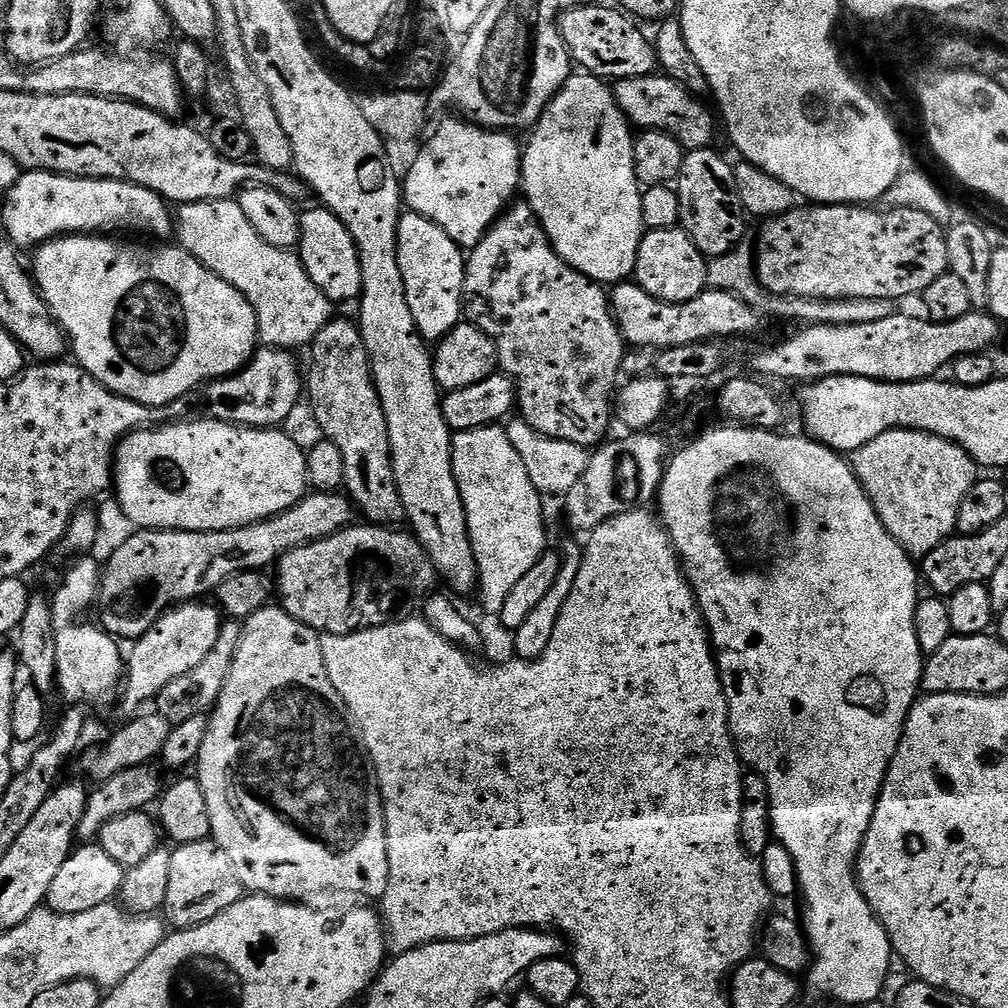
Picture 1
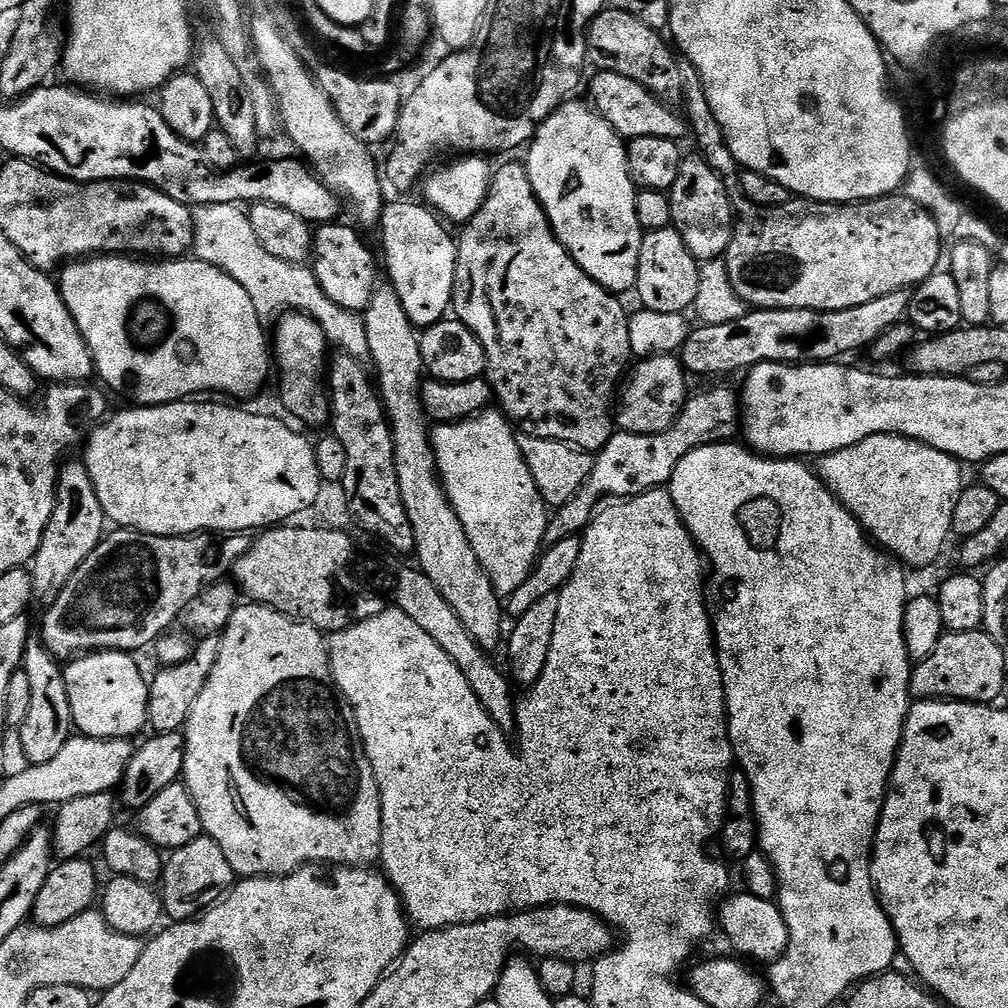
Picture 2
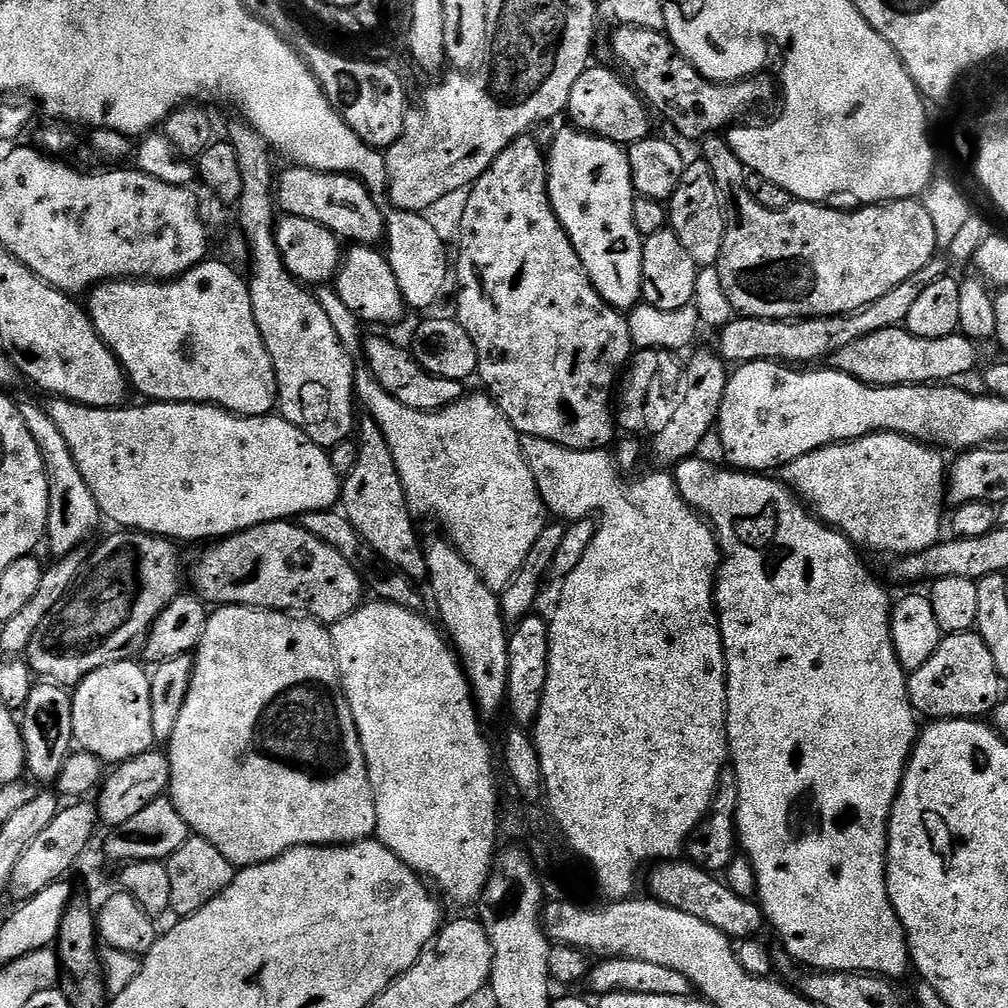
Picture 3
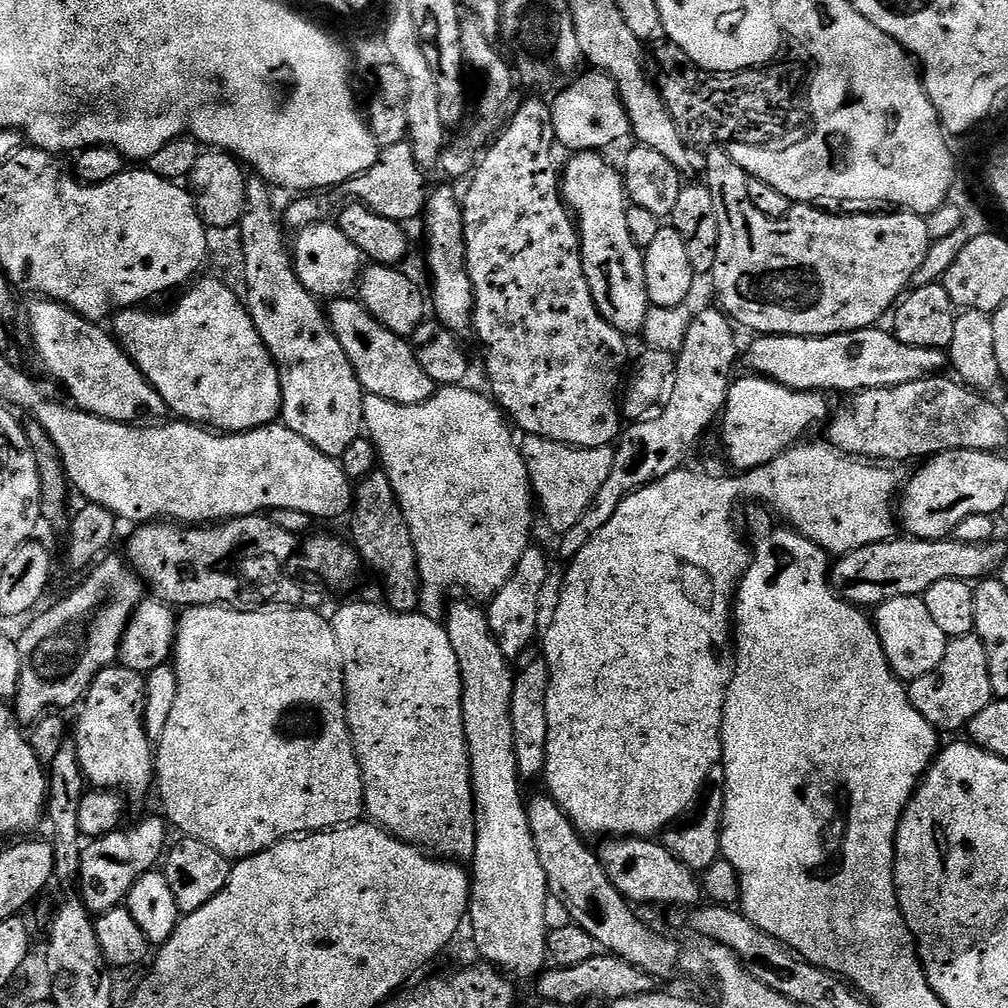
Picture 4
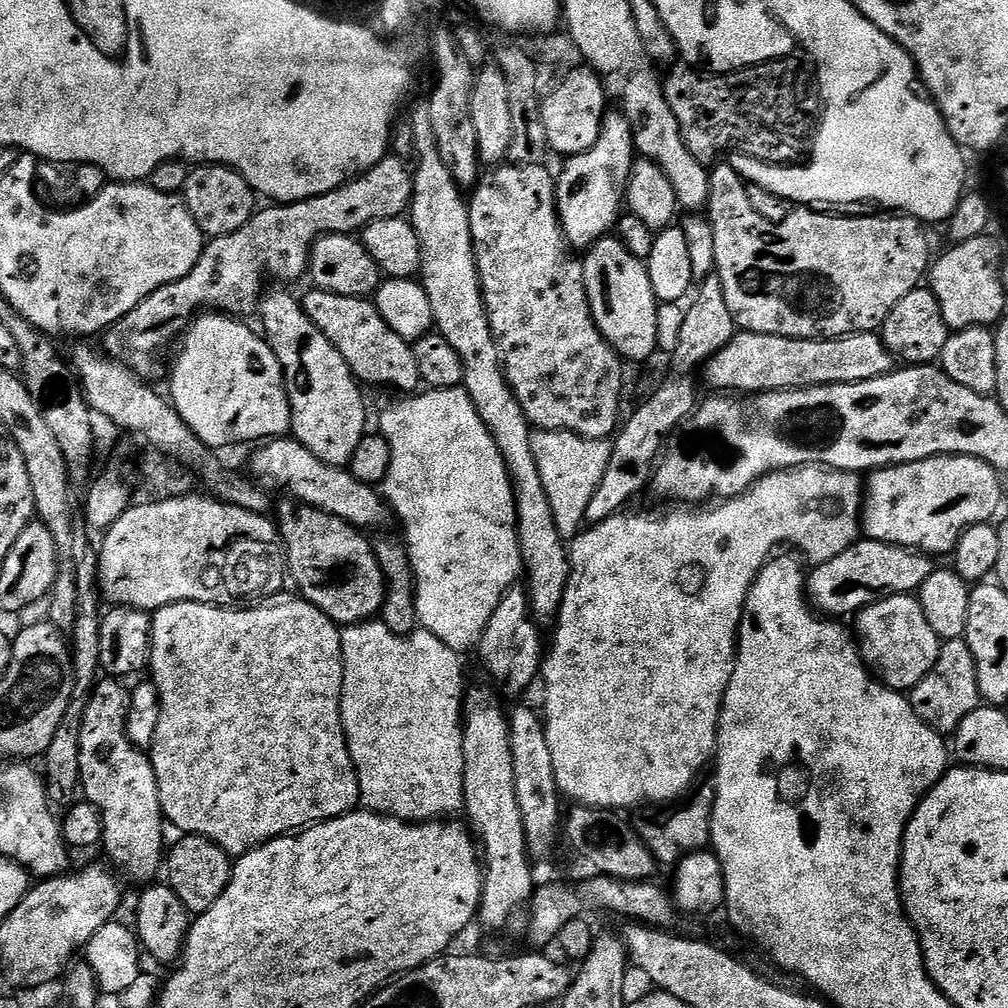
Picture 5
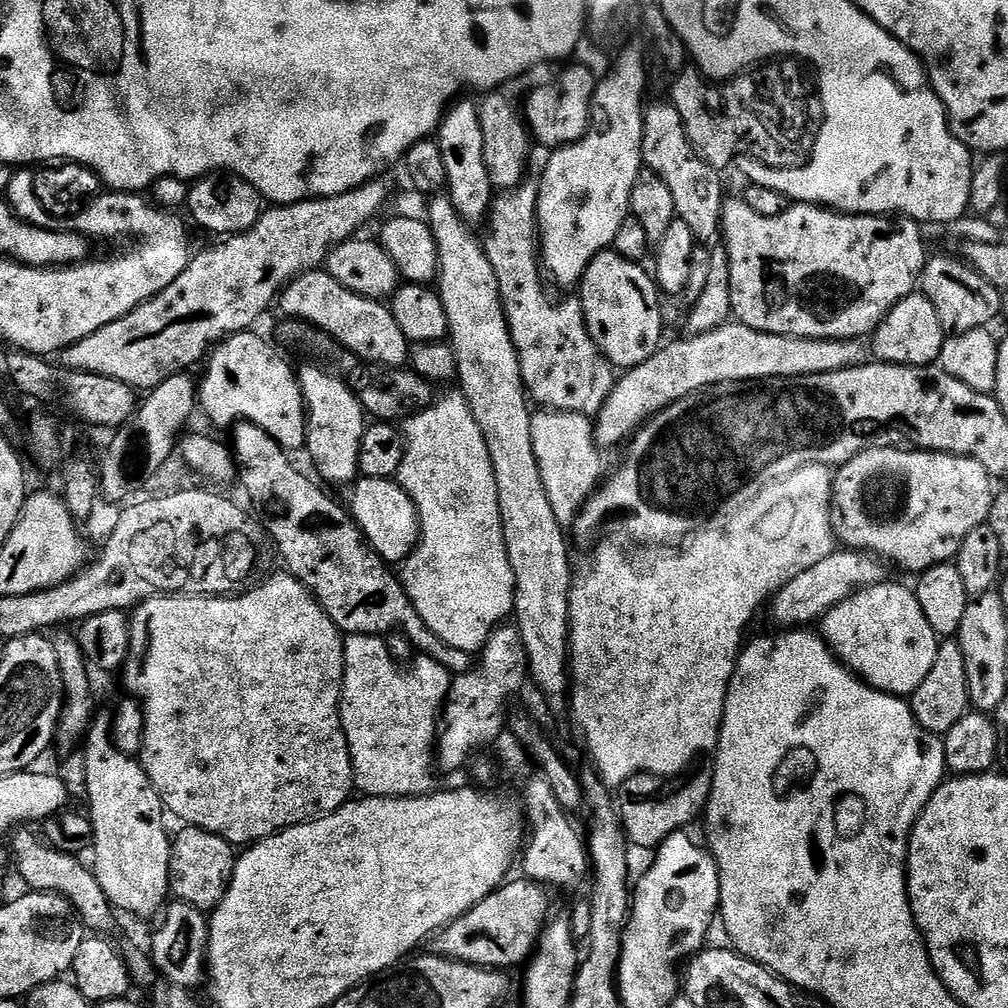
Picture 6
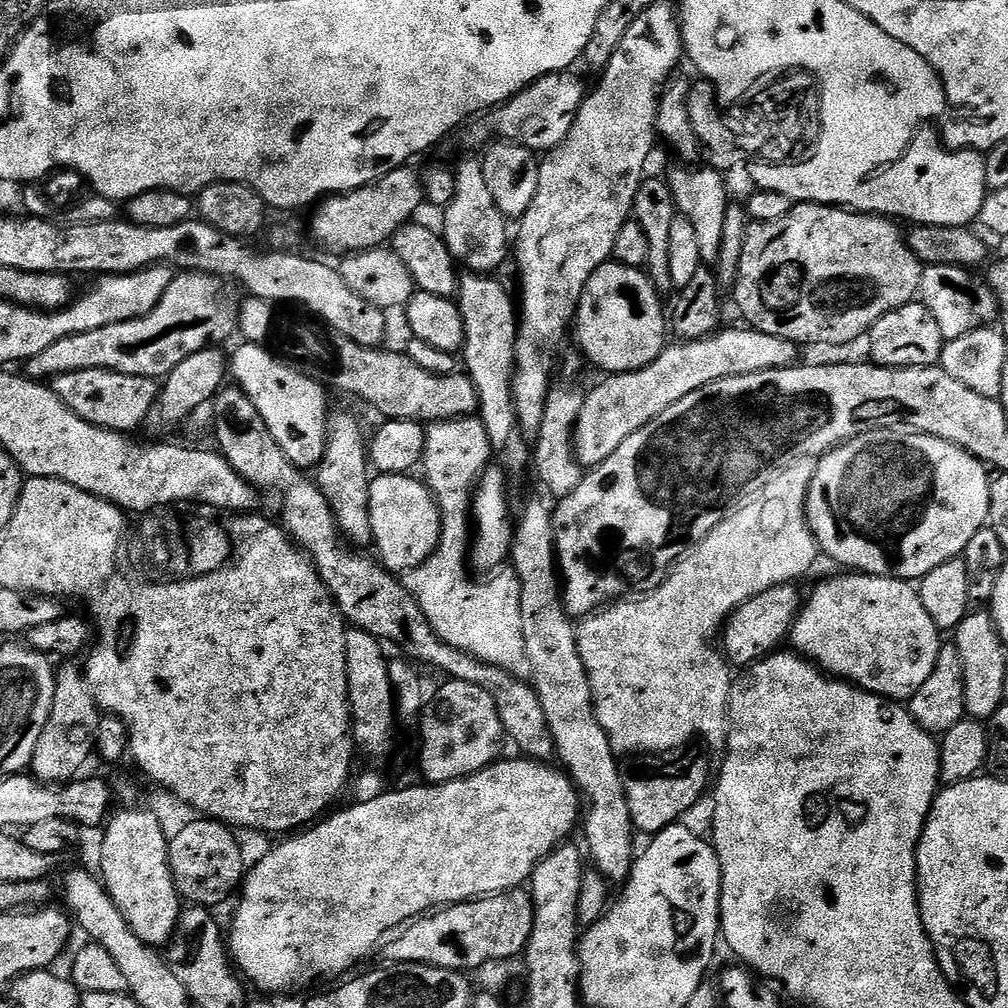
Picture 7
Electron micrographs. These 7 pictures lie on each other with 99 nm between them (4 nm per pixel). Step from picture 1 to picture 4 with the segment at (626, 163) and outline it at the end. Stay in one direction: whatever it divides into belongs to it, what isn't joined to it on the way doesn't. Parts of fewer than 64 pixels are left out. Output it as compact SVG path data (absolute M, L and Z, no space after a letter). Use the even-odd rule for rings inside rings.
M600 152L575 153L572 161L562 168L562 195L578 221L582 266L600 315L620 332L639 333L650 309L644 253L634 242L630 226L626 224L630 201L624 191L623 175L617 165L615 168L607 164L602 157Z

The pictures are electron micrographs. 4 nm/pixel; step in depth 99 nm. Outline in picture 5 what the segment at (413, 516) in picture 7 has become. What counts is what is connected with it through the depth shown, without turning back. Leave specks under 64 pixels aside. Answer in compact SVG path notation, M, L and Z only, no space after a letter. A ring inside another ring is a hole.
M273 438L257 448L260 449L252 456L251 475L261 476L256 478L269 480L270 483L285 488L289 497L303 504L313 504L316 508L342 518L348 524L355 524L361 530L369 530L390 516L383 495L373 485L358 482L351 471L335 468L314 458L314 454L310 454L310 450L306 450L306 446L299 444L295 438Z

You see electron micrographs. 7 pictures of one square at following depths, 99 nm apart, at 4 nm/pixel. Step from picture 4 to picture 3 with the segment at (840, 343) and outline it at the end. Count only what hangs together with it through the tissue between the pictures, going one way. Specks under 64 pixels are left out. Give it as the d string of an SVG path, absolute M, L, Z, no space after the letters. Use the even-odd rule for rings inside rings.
M901 326L890 330L878 330L878 334L868 334L858 342L850 342L850 346L838 350L830 358L830 364L835 371L845 372L853 376L858 382L869 384L875 388L893 388L899 384L926 384L940 386L945 382L956 382L959 376L968 376L976 367L979 369L981 345L970 337L957 334L946 338L918 338L910 334L907 328Z

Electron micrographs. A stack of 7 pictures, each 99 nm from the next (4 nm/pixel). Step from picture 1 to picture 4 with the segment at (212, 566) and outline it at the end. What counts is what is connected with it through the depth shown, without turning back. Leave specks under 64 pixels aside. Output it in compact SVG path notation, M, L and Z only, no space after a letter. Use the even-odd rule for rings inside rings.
M105 555L83 577L84 584L78 585L65 600L58 601L49 612L42 613L25 630L22 644L25 649L32 648L32 656L25 655L22 659L20 689L16 691L14 697L14 715L21 725L35 725L46 716L49 711L47 708L60 710L56 708L74 707L75 709L88 695L92 679L100 673L100 669L113 667L117 663L124 631L132 615L135 614L136 608L145 599L146 585L123 555L112 555Z

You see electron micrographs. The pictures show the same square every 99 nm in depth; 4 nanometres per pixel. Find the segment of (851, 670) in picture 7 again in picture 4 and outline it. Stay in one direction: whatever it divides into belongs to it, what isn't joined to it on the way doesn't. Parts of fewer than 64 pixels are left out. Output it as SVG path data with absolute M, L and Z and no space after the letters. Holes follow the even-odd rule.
M921 597L894 598L879 605L875 612L876 633L884 647L888 664L899 680L911 682L922 678L922 674L930 674L930 670L942 662L942 654L946 654L950 638L942 634L941 628L934 623L934 618L930 618L930 610L926 610Z

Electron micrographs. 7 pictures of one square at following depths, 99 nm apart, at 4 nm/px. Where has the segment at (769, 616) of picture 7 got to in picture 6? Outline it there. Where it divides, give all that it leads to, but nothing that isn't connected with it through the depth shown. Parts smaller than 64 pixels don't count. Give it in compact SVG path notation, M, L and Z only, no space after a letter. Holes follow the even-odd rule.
M837 550L830 558L822 558L818 566L810 566L810 570L802 570L798 578L794 578L786 586L782 586L770 601L772 616L784 630L800 630L812 623L823 621L824 615L838 602L846 602L854 594L866 590L875 584L883 584L889 579L889 565L879 556L871 552L855 550Z

